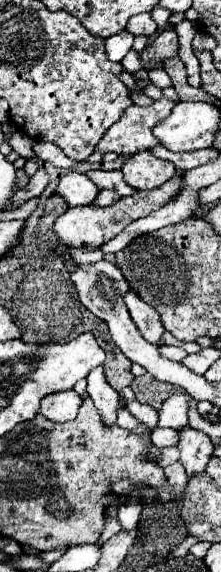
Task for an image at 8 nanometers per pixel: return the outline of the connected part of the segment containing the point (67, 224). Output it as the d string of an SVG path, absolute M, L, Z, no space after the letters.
M175 176L167 184L163 184L163 188L157 188L155 192L139 190L133 196L127 196L127 198L119 200L117 204L107 206L107 208L101 208L101 206L75 206L75 208L69 208L65 214L61 214L57 218L57 222L53 226L53 232L59 238L59 242L67 248L97 248L97 246L103 246L105 242L109 242L115 234L119 234L133 220L149 216L151 212L155 212L161 206L169 204L179 194L181 186L183 186L183 178Z

